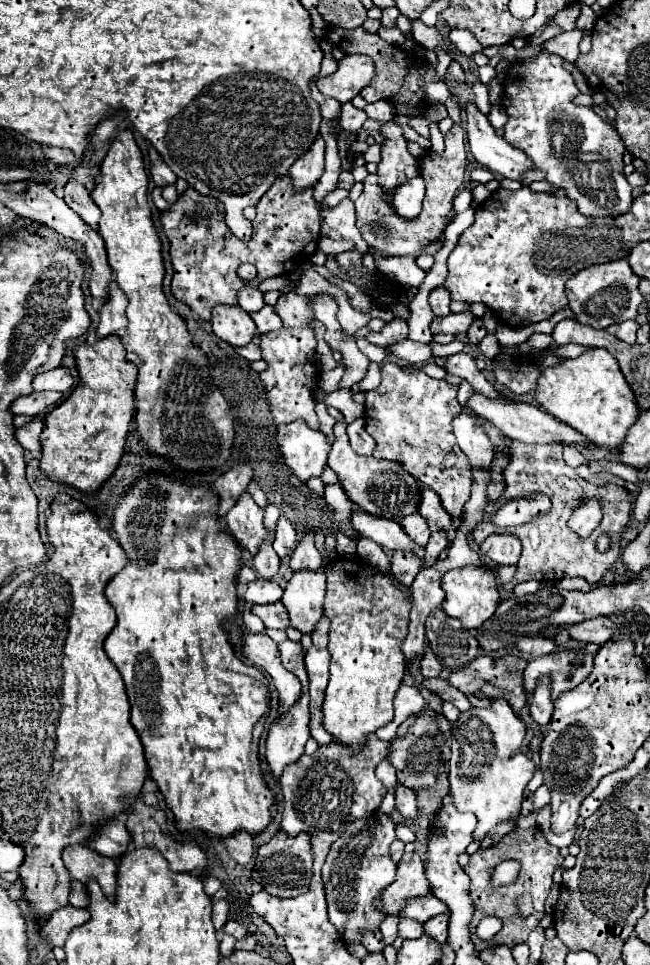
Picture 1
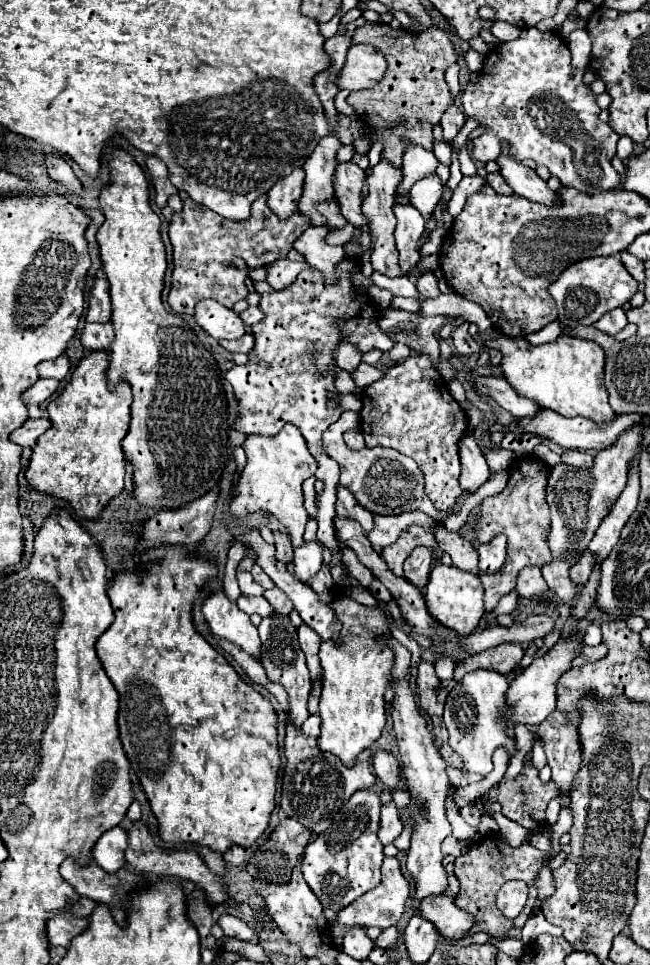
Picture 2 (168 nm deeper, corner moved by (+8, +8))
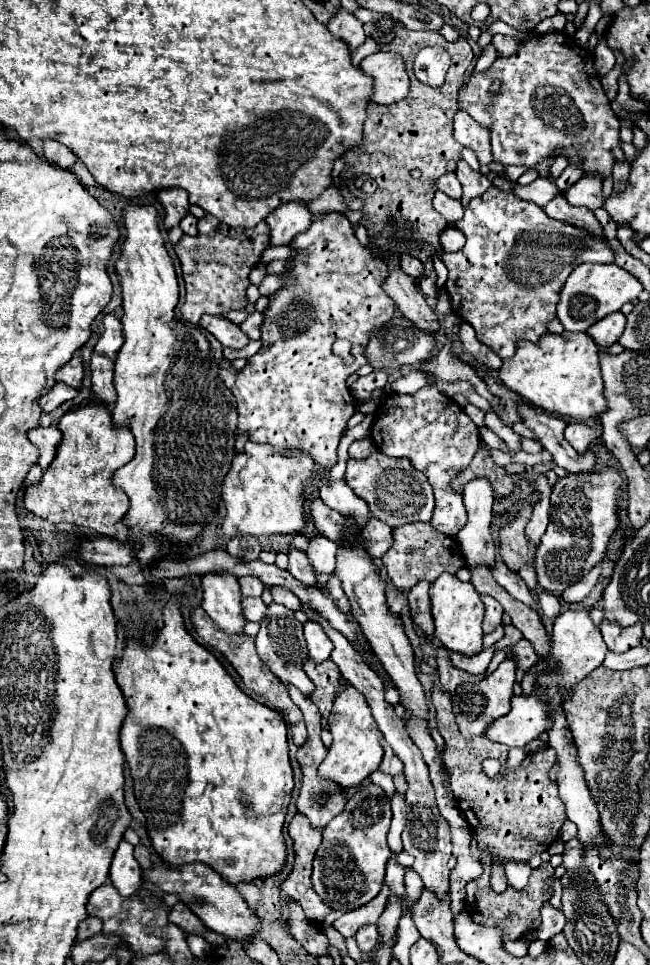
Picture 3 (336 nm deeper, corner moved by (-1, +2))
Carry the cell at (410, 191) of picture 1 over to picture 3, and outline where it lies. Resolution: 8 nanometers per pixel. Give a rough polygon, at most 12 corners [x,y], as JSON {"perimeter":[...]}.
{"perimeter":[[407,255],[401,259],[403,273],[419,279],[423,263]]}

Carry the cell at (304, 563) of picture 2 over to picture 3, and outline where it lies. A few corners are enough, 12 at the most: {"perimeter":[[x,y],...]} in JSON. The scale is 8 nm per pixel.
{"perimeter":[[317,533],[305,553],[317,573],[333,573],[335,541]]}

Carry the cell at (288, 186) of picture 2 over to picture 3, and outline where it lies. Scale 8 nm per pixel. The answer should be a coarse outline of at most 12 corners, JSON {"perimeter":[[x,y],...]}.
{"perimeter":[[281,205],[265,219],[271,247],[289,245],[313,221],[305,205]]}

